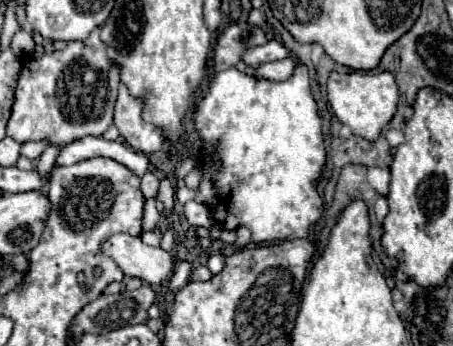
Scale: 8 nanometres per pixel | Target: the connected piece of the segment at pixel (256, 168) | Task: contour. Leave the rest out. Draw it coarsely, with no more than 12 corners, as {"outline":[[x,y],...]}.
{"outline":[[300,63],[288,81],[236,67],[192,119],[196,191],[256,245],[322,217],[322,119]]}

